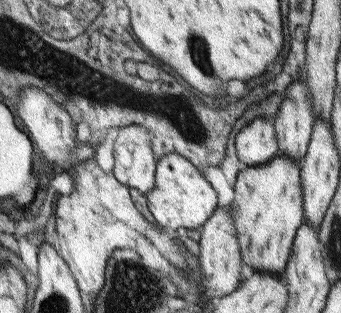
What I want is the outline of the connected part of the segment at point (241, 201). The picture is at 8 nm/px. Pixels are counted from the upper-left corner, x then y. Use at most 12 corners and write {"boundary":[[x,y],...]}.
{"boundary":[[300,165],[236,174],[243,266],[278,276],[303,224]]}

